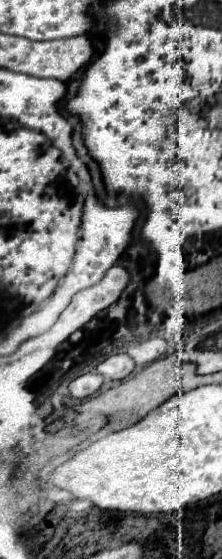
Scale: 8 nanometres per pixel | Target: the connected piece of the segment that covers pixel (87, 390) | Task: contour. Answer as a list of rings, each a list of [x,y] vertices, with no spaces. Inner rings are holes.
[[[85,373],[71,381],[69,391],[75,399],[85,399],[85,397],[91,397],[101,387],[101,383],[103,383],[103,377],[99,373]]]

